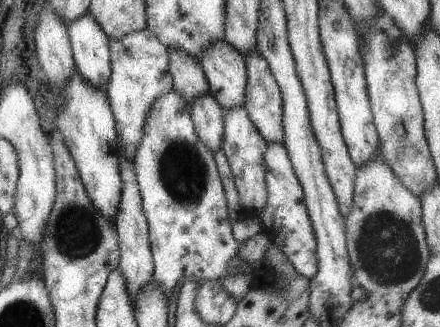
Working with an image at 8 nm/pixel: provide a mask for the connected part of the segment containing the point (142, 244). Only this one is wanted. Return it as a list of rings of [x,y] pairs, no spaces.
[[[118,155],[119,157],[119,175],[122,181],[121,197],[117,203],[117,213],[113,217],[113,224],[117,234],[119,246],[119,273],[123,275],[125,289],[129,293],[129,301],[133,305],[133,297],[139,293],[139,289],[152,280],[153,262],[150,254],[150,245],[148,242],[148,225],[146,217],[142,212],[140,205],[140,195],[138,185],[134,176],[131,159]]]

